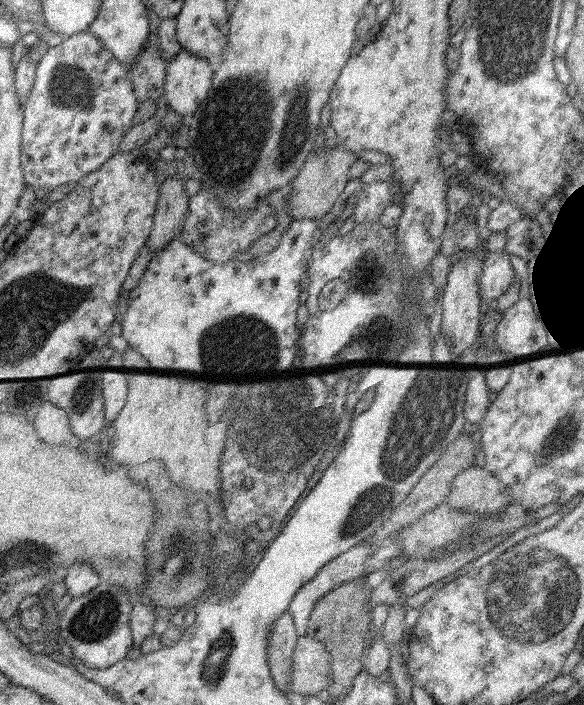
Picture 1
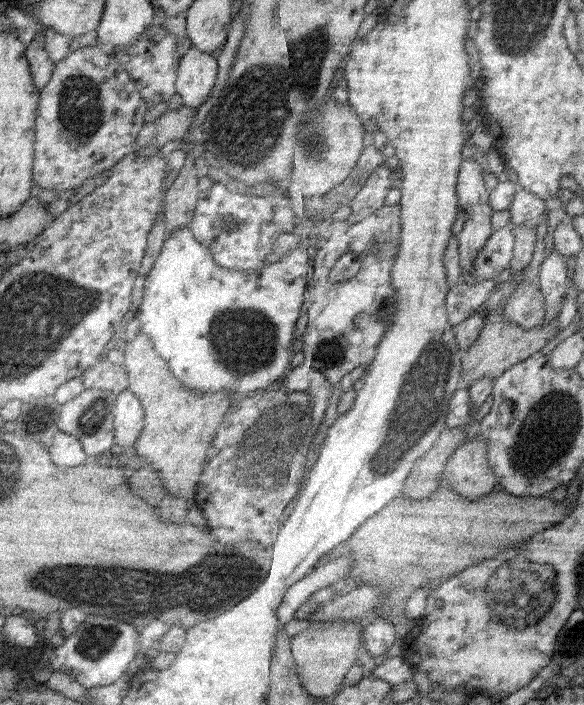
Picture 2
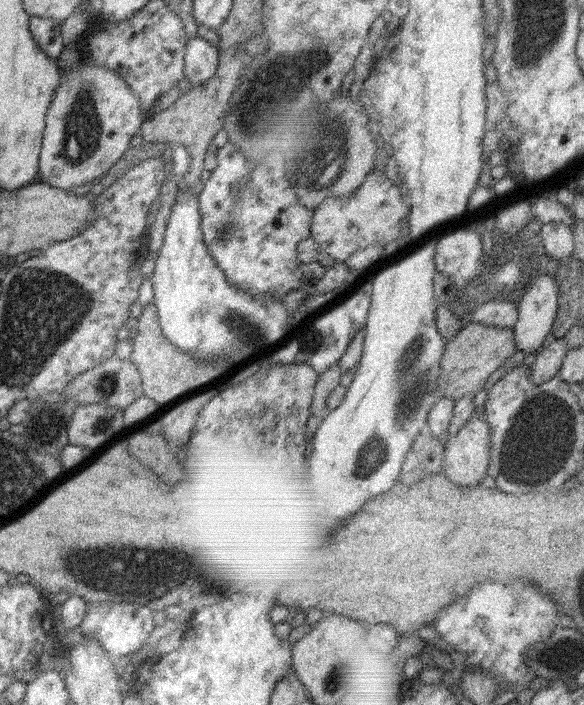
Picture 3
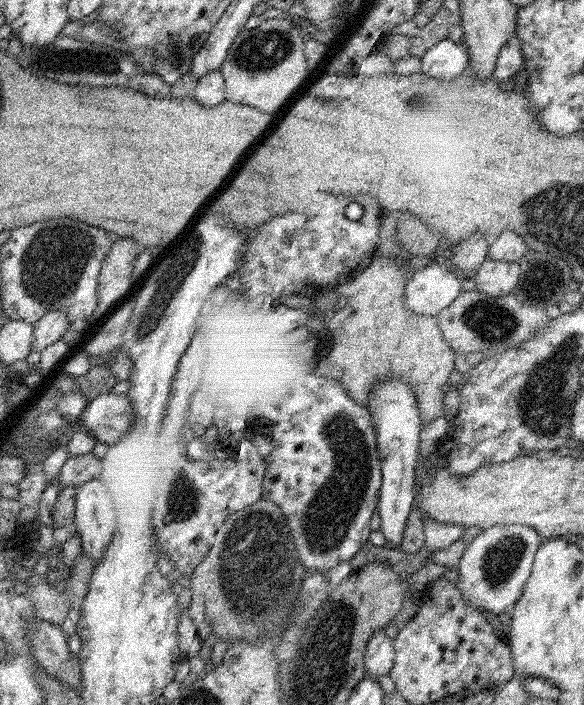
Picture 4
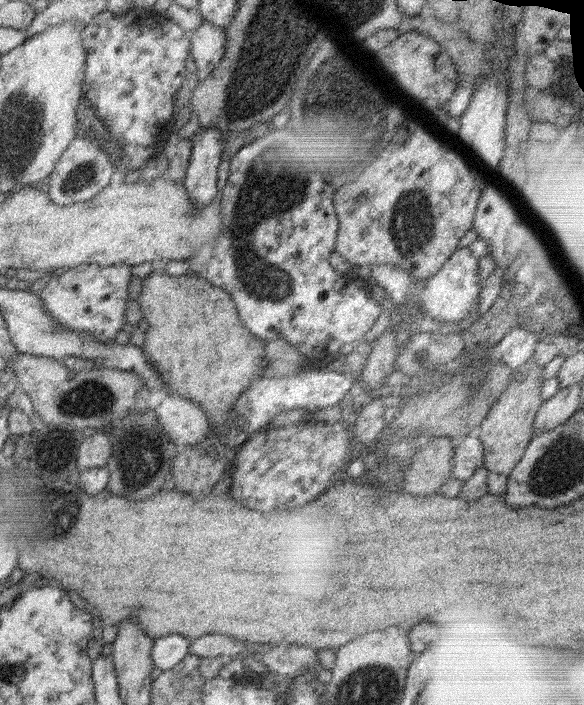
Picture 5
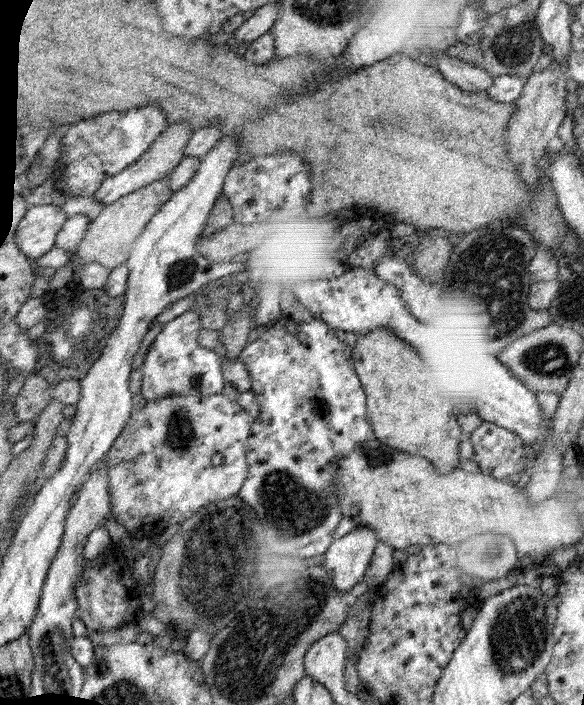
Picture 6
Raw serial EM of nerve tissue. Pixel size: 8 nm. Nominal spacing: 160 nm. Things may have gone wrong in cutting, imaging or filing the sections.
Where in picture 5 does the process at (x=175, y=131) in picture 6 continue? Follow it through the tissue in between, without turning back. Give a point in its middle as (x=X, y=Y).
(x=564, y=405)

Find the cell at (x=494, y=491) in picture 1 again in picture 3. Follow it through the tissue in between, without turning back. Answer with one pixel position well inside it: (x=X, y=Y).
(x=466, y=458)

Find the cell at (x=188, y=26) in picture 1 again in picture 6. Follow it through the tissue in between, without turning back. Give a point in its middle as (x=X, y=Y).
(x=313, y=700)

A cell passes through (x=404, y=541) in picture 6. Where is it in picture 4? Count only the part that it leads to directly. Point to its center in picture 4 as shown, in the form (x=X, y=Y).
(x=559, y=495)

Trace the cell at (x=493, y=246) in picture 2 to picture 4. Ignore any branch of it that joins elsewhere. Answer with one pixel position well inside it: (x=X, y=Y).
(x=108, y=415)

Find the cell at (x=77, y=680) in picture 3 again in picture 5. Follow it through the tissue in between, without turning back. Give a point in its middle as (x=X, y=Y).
(x=132, y=651)

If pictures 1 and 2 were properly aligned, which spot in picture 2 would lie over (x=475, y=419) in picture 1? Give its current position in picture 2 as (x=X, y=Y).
(x=465, y=419)

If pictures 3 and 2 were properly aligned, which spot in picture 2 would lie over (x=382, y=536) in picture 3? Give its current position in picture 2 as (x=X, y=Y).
(x=387, y=532)

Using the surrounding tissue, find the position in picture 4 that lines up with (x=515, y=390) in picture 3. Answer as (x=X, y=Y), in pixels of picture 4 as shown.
(x=73, y=315)

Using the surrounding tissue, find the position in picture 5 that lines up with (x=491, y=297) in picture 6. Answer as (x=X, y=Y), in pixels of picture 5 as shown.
(x=137, y=438)

